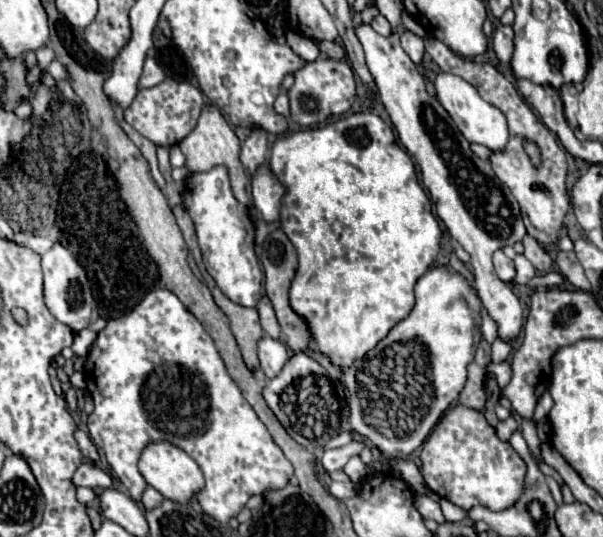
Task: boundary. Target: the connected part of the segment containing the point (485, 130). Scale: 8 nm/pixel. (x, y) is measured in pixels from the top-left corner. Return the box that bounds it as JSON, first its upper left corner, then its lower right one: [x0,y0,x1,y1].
[434,72,508,152]

